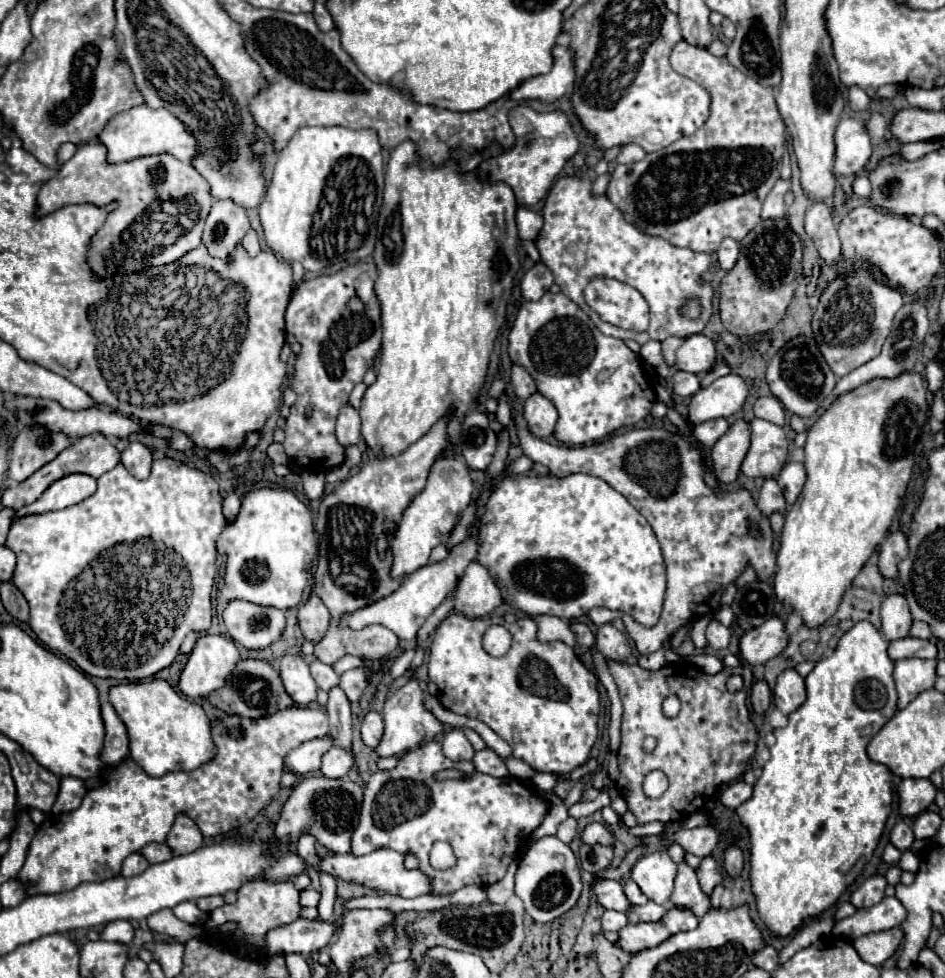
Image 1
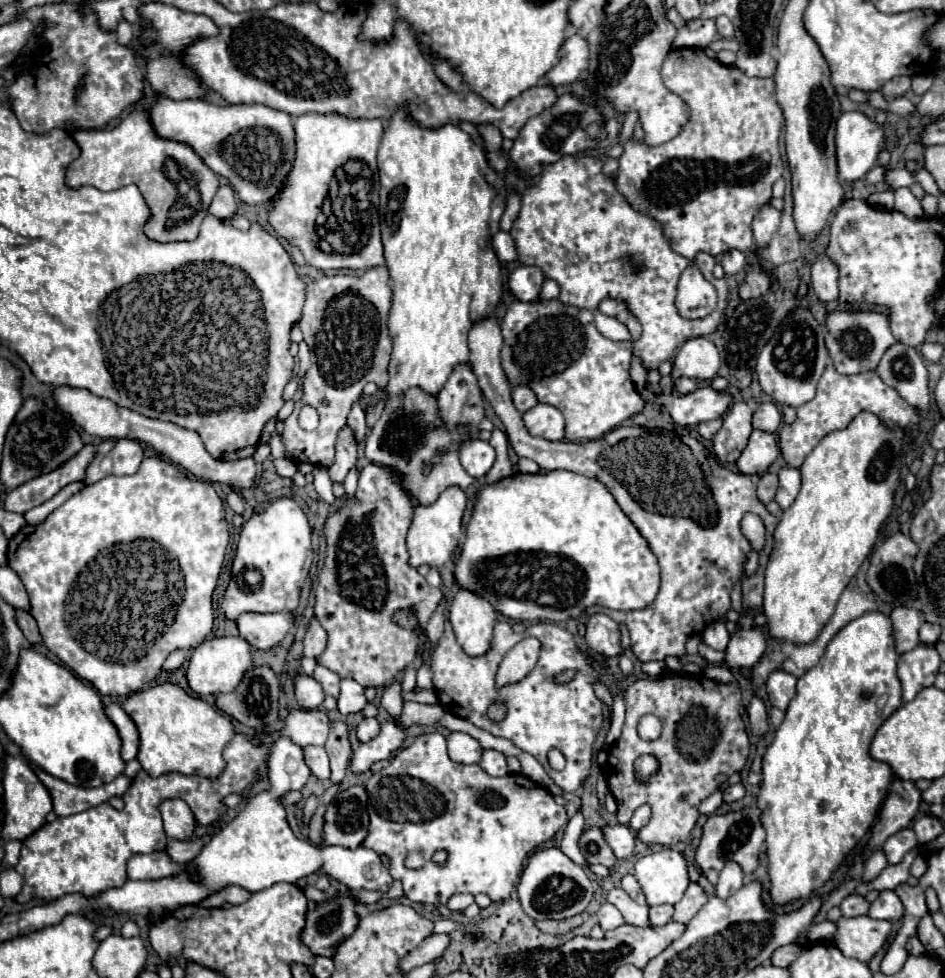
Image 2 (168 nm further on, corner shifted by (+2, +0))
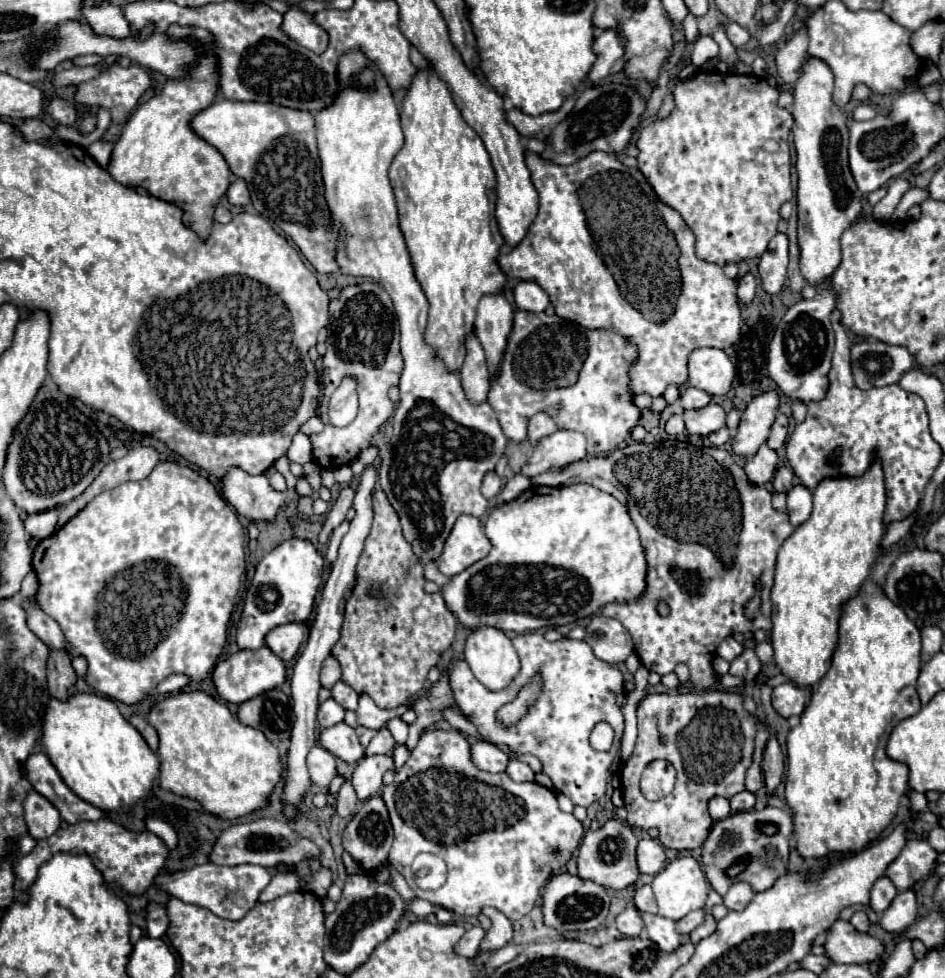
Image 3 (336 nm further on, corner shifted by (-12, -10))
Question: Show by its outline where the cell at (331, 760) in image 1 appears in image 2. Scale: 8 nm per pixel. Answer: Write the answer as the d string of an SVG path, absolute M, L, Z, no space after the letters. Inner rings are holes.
M303 747L303 755L305 755L305 763L311 769L311 775L315 775L317 779L329 779L331 769L329 769L329 757L325 747Z

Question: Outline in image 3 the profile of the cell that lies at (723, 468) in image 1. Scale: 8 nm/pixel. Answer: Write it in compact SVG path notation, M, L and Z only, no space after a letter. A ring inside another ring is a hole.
M767 391L755 397L737 427L737 435L733 439L733 453L741 457L751 457L755 451L767 441L769 429L775 421L779 407L779 395L775 391Z

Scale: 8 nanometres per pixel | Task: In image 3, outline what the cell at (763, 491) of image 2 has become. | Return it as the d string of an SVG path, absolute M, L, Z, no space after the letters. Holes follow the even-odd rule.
M779 467L773 479L775 493L789 493L793 487L793 471L791 467Z

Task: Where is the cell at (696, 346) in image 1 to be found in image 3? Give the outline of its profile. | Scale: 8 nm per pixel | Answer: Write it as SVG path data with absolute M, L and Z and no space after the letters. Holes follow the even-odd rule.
M701 347L688 357L688 383L699 387L709 395L725 395L731 389L736 369L725 351L713 347Z

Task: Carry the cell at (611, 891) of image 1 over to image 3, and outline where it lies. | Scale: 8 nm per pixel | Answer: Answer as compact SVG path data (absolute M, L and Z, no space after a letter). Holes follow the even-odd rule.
M639 913L645 923L645 933L651 941L655 941L663 951L673 951L681 945L681 937L675 931L675 921L651 915L651 913Z

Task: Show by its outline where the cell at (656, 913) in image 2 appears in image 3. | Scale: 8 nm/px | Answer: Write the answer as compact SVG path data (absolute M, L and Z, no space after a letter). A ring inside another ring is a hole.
M699 909L699 911L691 911L691 913L685 915L683 919L679 919L679 921L675 923L677 933L679 933L681 937L687 937L687 935L703 921L703 915L705 915L705 909Z

